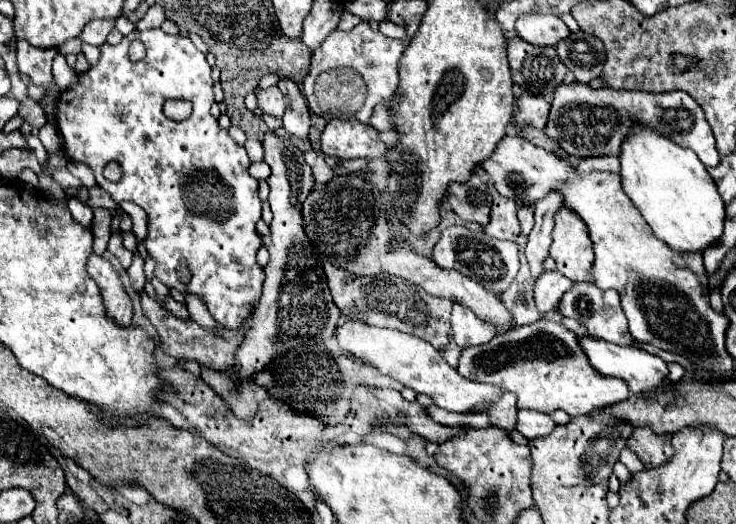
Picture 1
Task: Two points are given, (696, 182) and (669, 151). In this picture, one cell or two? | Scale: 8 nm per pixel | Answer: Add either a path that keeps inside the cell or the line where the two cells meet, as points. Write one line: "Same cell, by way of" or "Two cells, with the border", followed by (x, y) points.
Same cell, by way of (679, 169)

